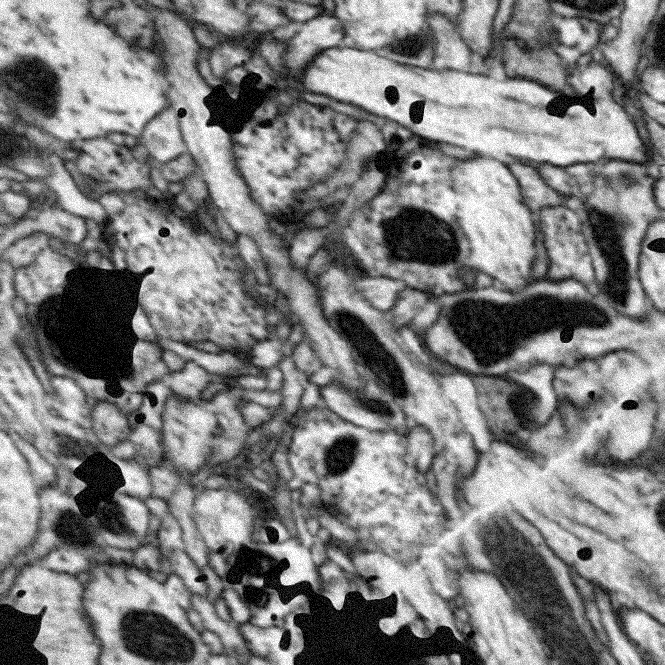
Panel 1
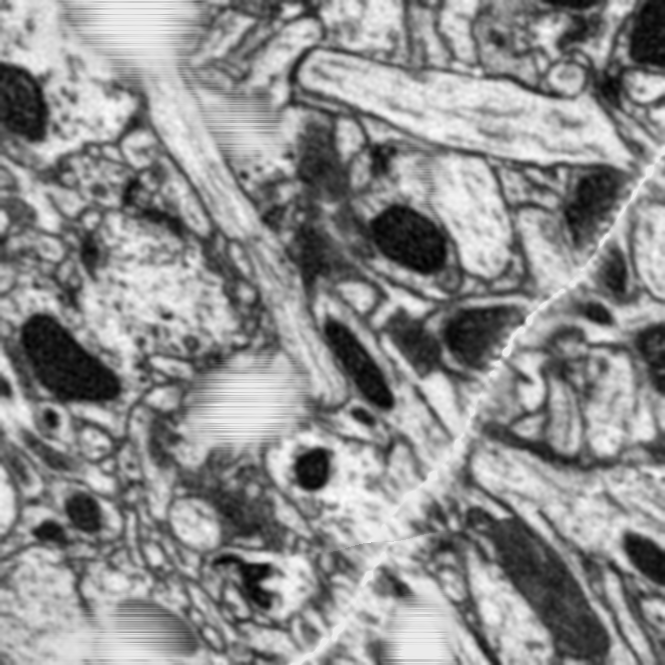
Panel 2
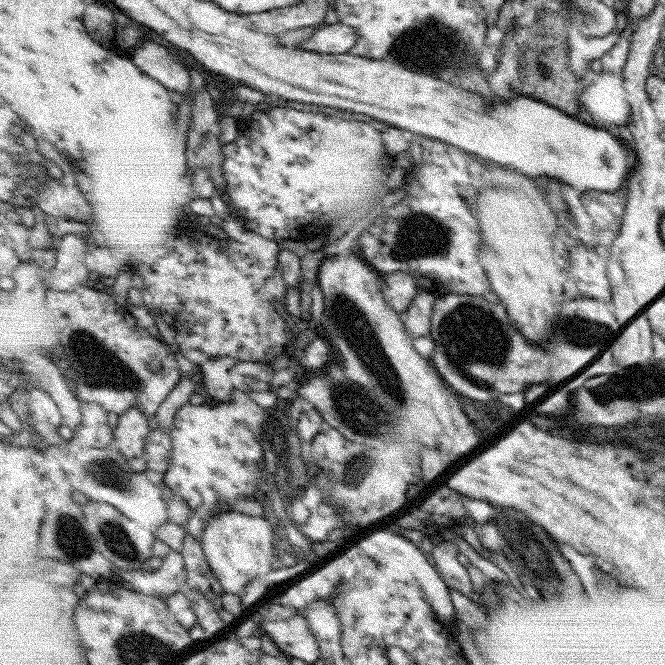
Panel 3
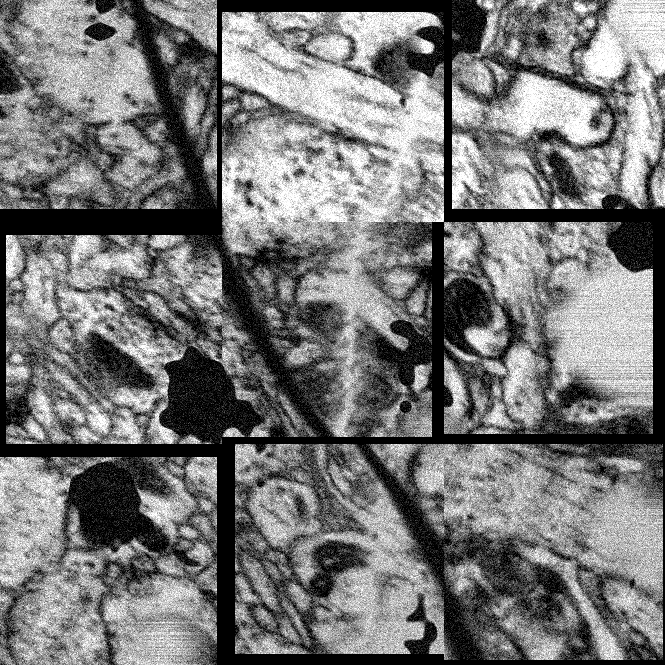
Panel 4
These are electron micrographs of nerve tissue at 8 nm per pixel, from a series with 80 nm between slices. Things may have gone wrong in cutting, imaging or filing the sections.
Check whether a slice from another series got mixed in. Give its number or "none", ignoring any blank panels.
none

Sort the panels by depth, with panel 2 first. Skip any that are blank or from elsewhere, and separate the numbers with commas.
2, 1, 3, 4

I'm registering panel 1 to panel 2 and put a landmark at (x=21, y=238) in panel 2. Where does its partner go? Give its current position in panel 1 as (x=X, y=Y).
(x=35, y=217)

